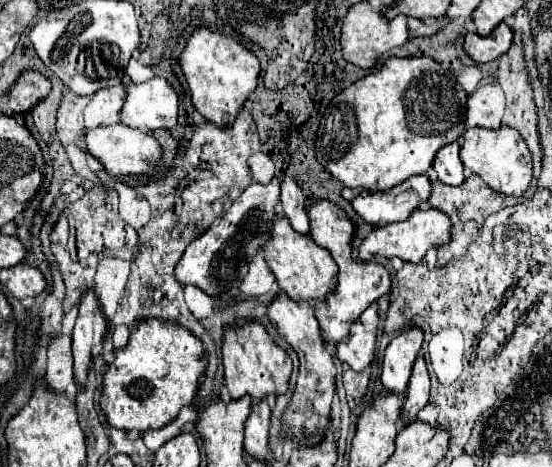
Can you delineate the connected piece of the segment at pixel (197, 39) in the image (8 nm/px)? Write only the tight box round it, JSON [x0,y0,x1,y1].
[179,28,259,128]

